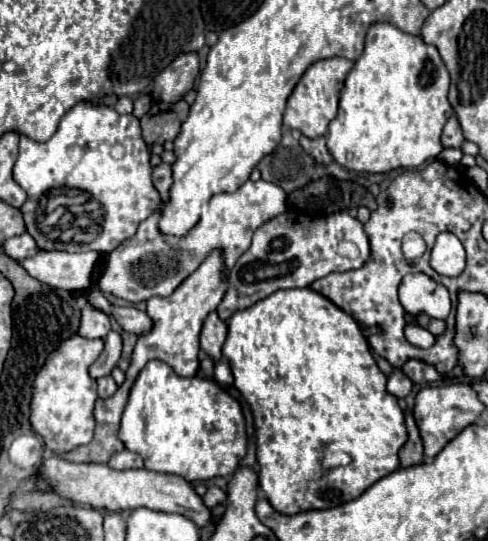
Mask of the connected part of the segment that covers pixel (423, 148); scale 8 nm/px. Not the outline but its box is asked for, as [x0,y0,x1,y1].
[327,22,453,174]

